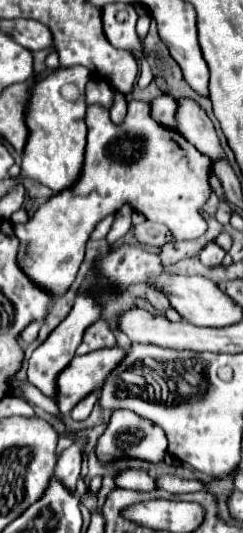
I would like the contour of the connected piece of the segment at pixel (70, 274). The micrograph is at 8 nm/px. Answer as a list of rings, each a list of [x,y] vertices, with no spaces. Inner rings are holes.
[[[130,100],[126,120],[120,126],[110,120],[108,112],[102,106],[88,106],[86,126],[88,126],[86,160],[84,160],[84,168],[76,186],[60,194],[54,194],[46,204],[42,204],[36,210],[30,222],[16,224],[16,236],[20,240],[18,266],[36,286],[42,286],[42,290],[50,294],[54,300],[64,296],[68,288],[74,284],[78,268],[84,260],[86,242],[92,230],[96,228],[96,224],[104,220],[108,214],[118,212],[124,202],[130,202],[148,220],[166,224],[172,230],[172,236],[176,242],[198,238],[208,228],[206,220],[200,216],[200,208],[212,194],[212,188],[208,184],[210,160],[204,154],[200,154],[192,144],[188,144],[180,132],[162,128],[158,122],[154,122],[154,118],[150,116],[148,102]]]

